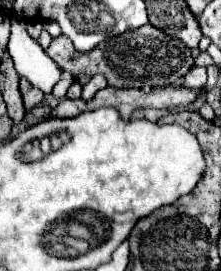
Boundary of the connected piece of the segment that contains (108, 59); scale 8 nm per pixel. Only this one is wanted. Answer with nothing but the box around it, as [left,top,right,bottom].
[46,25,194,87]

